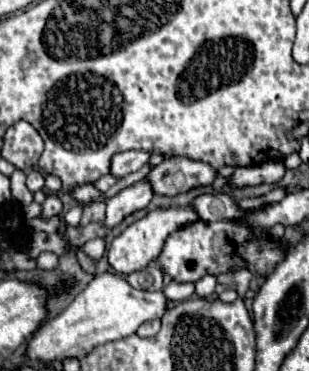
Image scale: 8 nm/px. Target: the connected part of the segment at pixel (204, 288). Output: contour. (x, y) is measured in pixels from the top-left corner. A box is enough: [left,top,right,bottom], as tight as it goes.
[196,277,216,299]

